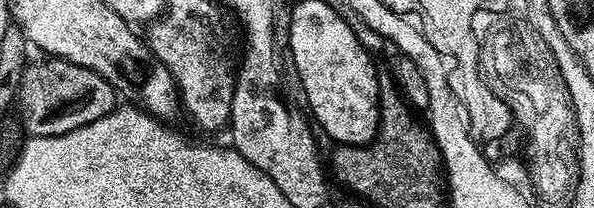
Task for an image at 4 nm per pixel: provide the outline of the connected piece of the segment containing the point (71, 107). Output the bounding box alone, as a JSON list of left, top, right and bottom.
[17,59,117,137]

